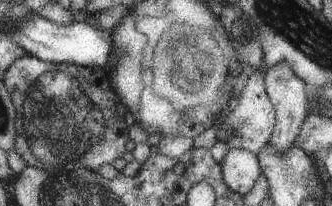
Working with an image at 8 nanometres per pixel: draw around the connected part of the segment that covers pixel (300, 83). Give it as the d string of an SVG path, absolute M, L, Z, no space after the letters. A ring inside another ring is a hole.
M278 62L275 66L268 67L264 73L264 81L267 94L276 110L276 125L269 144L282 153L294 146L294 140L299 134L303 119L309 114L310 94L305 92L306 82L293 72L288 62Z

